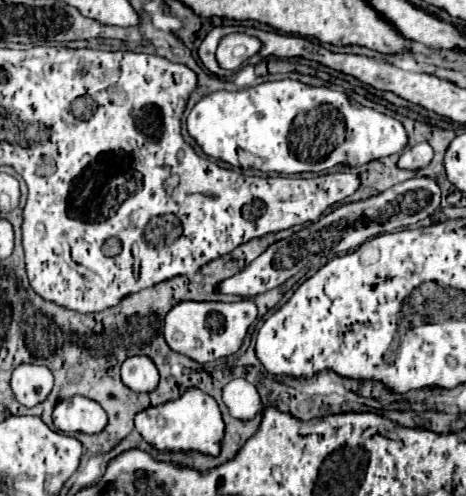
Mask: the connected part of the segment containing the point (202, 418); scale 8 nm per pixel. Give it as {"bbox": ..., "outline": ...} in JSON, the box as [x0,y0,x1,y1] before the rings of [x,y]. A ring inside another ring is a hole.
{"bbox":[134,386,224,454],"outline":[[[194,386],[186,388],[184,394],[172,402],[150,406],[138,412],[134,418],[134,426],[146,442],[154,444],[160,450],[200,450],[206,454],[218,454],[218,442],[222,442],[224,430],[216,400]]]}

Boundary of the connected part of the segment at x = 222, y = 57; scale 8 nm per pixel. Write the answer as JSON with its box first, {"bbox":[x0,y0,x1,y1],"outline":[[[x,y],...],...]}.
{"bbox":[216,32,262,70],"outline":[[[236,32],[236,34],[228,34],[220,40],[218,50],[216,50],[216,60],[218,60],[220,68],[238,70],[242,66],[242,62],[256,56],[260,50],[262,50],[262,42],[256,36]]]}

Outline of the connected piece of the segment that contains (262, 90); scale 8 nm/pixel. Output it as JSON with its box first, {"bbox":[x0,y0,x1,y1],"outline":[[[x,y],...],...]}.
{"bbox":[188,80,408,174],"outline":[[[278,80],[264,82],[254,88],[244,88],[236,92],[220,90],[204,96],[190,112],[188,134],[196,140],[206,156],[228,162],[230,166],[256,168],[262,172],[278,174],[300,174],[300,172],[322,172],[336,164],[362,166],[370,160],[384,158],[400,152],[408,138],[402,122],[374,108],[366,108],[350,100],[344,92],[330,90],[326,86],[308,86],[300,80]]]}

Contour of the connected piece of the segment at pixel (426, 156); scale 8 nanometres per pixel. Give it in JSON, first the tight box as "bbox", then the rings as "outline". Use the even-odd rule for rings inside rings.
{"bbox":[398,142,432,170],"outline":[[[420,142],[400,154],[398,168],[402,170],[418,170],[424,168],[432,160],[432,148],[428,142]]]}

